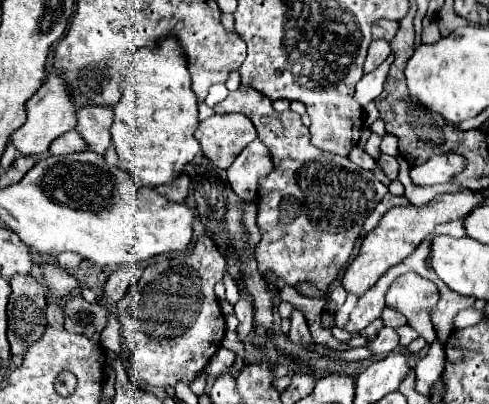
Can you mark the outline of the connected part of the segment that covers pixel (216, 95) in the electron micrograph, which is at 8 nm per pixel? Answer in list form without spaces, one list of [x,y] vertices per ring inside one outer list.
[[[218,83],[218,85],[210,87],[210,91],[208,91],[204,103],[206,103],[208,107],[214,107],[214,105],[218,105],[220,101],[224,101],[226,97],[228,97],[228,89],[226,89],[226,85],[224,85],[224,83]]]

